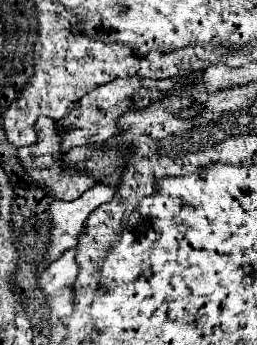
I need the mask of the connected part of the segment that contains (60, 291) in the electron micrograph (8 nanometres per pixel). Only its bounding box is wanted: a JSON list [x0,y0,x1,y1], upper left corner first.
[38,249,78,329]

